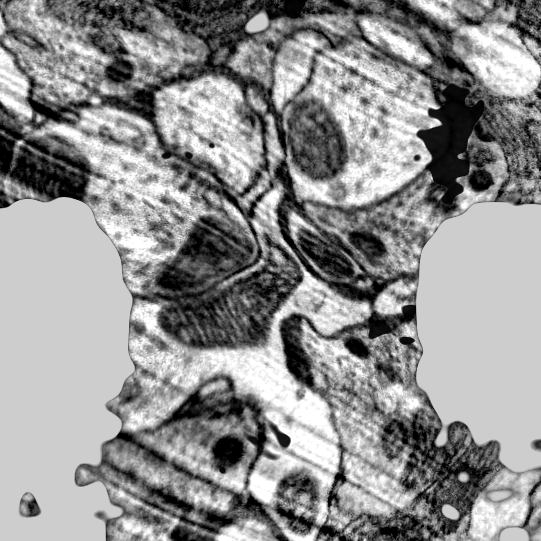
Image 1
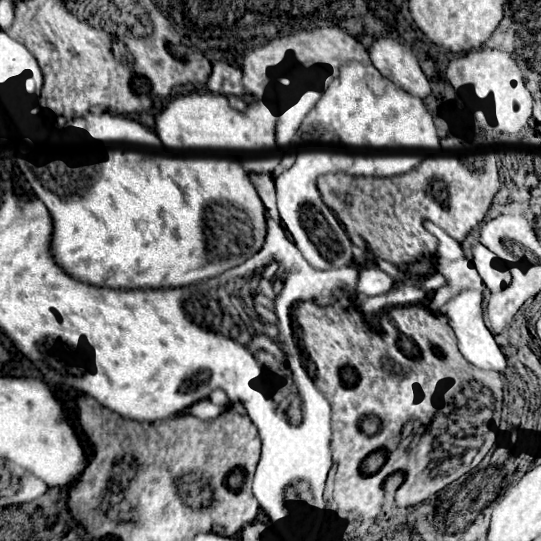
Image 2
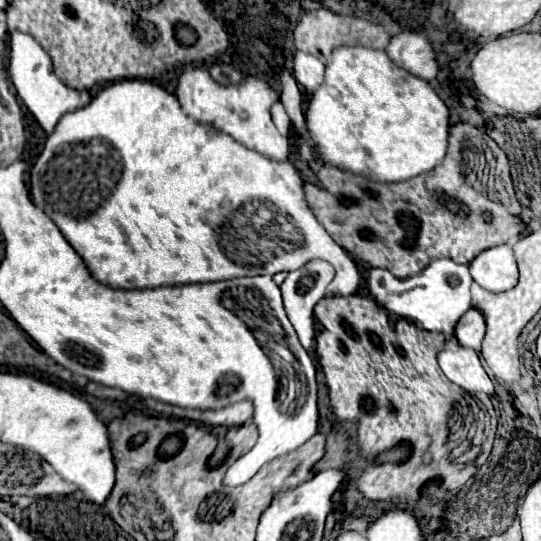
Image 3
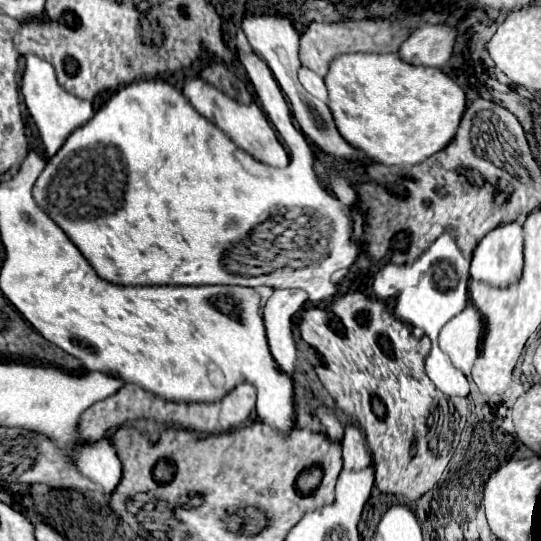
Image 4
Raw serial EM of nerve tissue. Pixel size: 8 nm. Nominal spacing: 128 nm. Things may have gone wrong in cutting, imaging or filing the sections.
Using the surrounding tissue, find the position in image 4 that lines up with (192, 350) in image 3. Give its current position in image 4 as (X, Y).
(177, 347)

